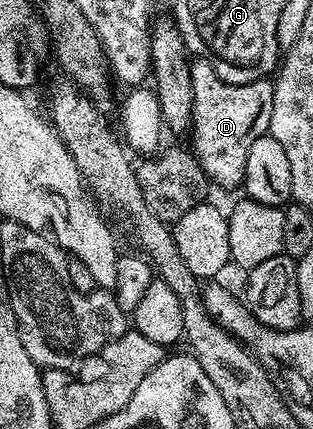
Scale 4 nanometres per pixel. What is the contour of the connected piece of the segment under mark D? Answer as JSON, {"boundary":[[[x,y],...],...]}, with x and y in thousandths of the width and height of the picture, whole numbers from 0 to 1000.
{"boundary":[[[652,133],[607,147],[620,273],[613,359],[645,389],[661,420],[696,436],[748,436],[773,427],[792,347],[818,319],[853,312],[869,273],[875,198],[859,182],[802,193],[722,193],[665,152]]]}

